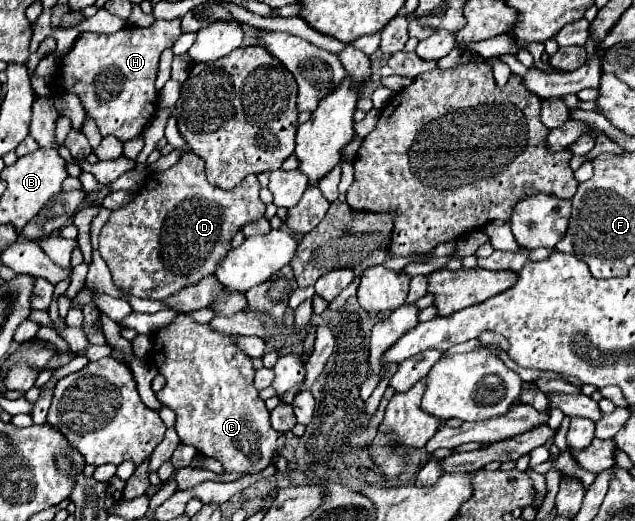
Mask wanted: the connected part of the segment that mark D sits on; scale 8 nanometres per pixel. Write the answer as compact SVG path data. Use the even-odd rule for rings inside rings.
M185 152L173 168L149 174L133 202L111 212L99 234L99 252L117 288L137 298L161 300L211 276L217 260L229 252L233 236L263 212L257 176L249 174L231 190L217 188L205 178L205 162Z

